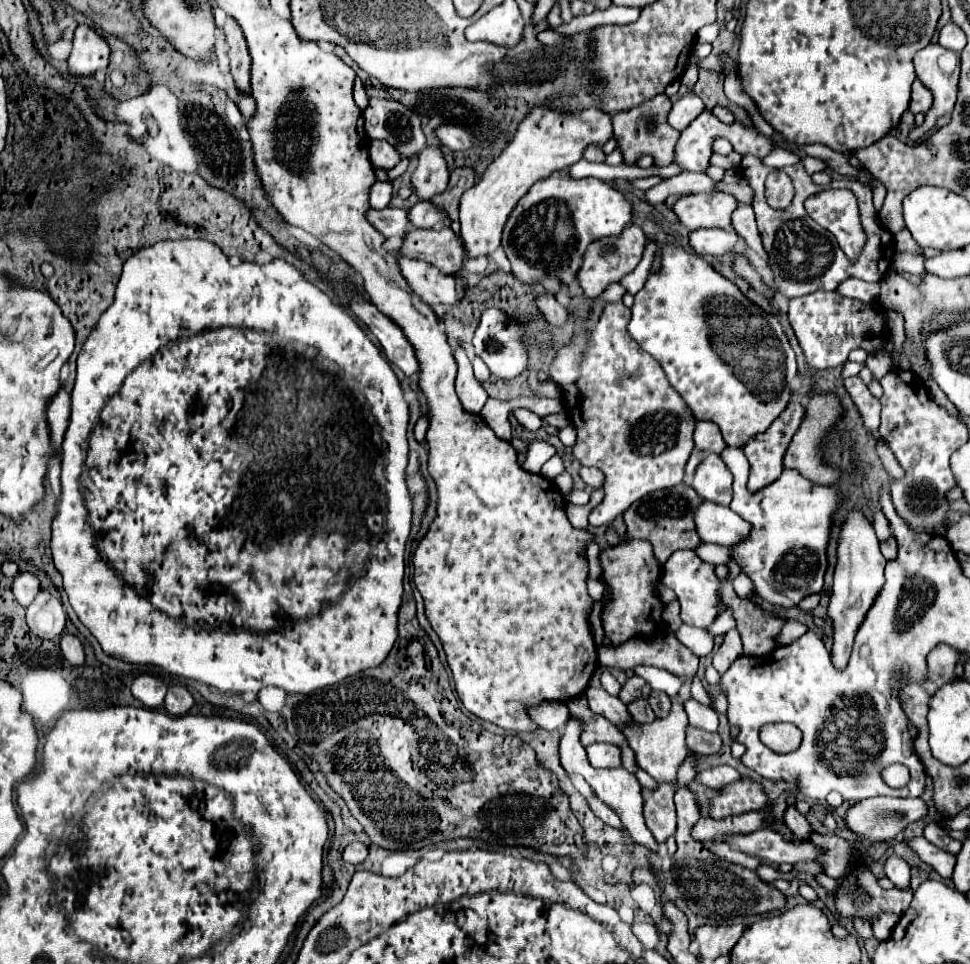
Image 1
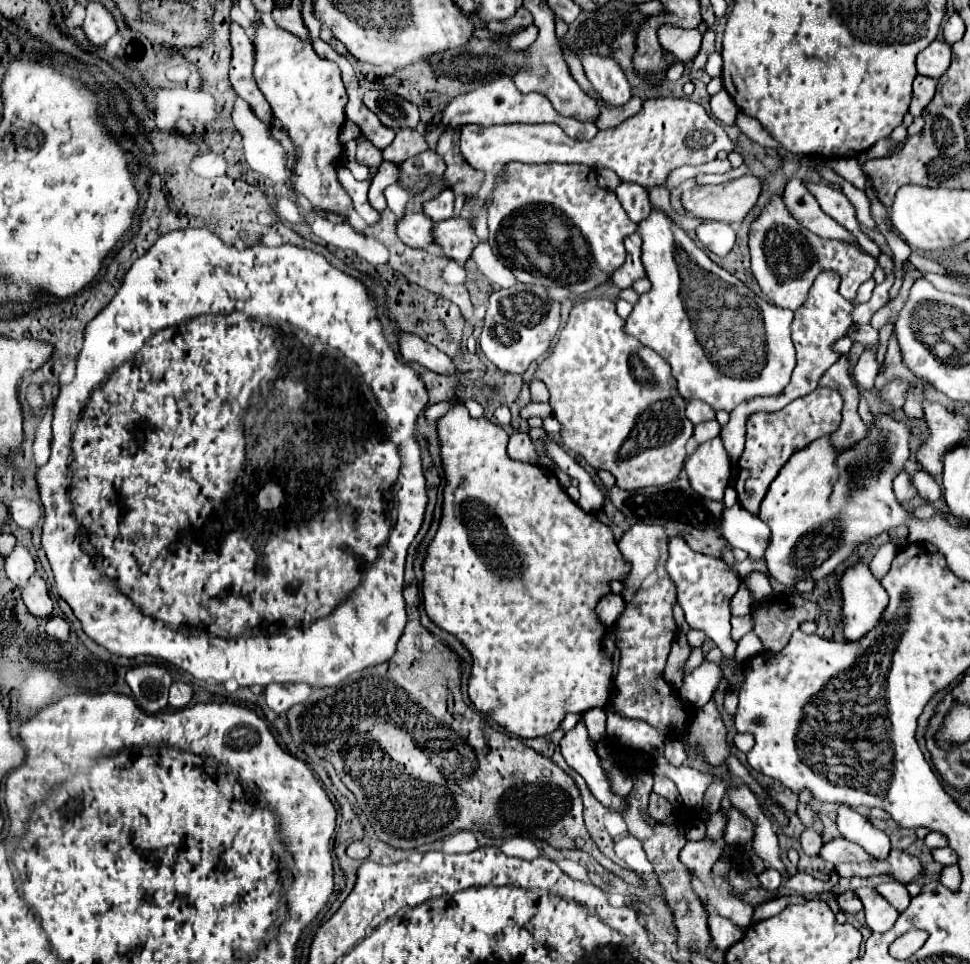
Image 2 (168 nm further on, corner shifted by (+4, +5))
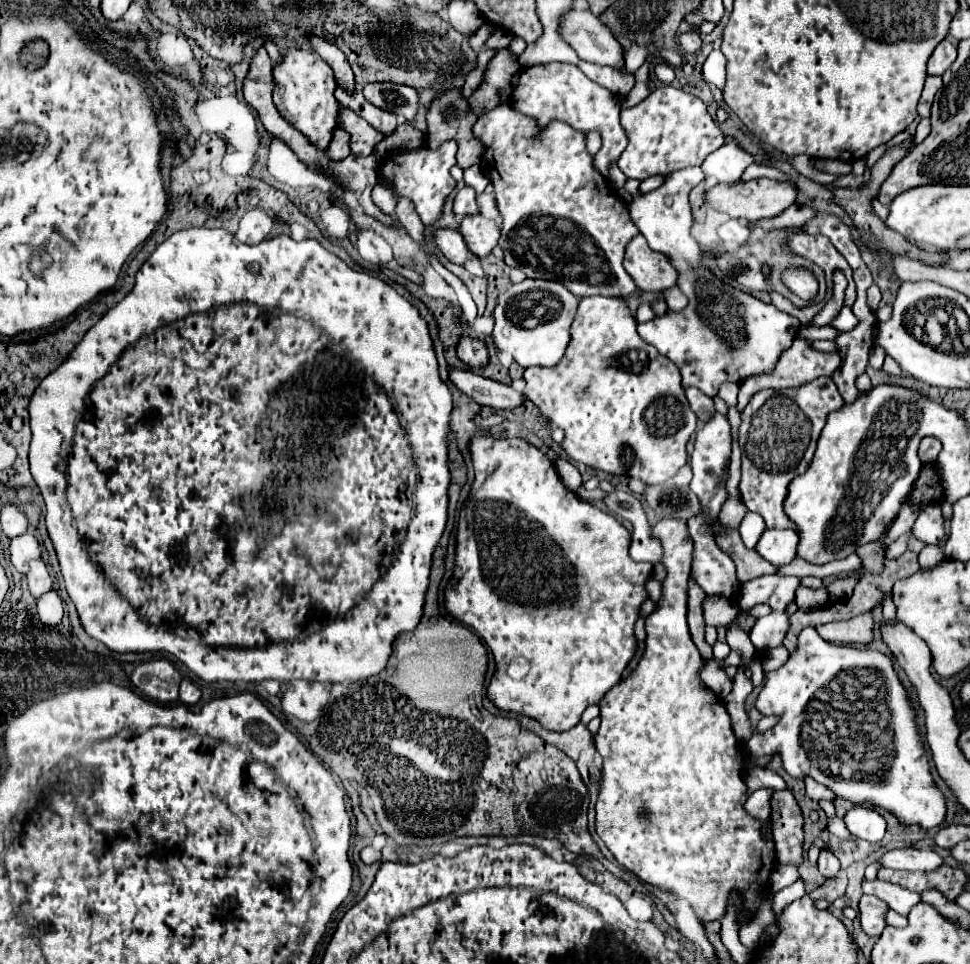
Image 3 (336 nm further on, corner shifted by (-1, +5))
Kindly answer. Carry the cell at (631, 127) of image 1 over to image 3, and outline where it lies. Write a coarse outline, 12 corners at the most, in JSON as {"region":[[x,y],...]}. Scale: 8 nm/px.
{"region":[[569,9],[559,33],[579,59],[625,69],[621,45],[589,9]]}

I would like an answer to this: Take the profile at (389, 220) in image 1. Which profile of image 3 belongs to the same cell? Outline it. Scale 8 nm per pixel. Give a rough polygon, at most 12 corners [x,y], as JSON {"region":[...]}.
{"region":[[439,229],[435,247],[457,265],[473,259],[463,235]]}

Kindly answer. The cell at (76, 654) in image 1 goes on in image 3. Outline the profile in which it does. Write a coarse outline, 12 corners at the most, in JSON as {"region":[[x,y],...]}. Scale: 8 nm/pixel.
{"region":[[55,591],[37,599],[37,613],[45,625],[57,625],[63,603]]}

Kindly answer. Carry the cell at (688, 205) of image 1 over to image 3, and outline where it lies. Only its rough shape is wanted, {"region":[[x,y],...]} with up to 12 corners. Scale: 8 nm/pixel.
{"region":[[775,179],[715,185],[713,209],[759,221],[797,199],[793,181]]}

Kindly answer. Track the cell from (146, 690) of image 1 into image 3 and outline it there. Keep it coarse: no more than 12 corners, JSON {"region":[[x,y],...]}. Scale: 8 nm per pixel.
{"region":[[167,659],[133,671],[133,685],[151,701],[179,699],[179,671]]}

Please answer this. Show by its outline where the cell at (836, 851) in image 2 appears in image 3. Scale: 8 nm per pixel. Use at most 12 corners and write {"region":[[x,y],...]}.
{"region":[[893,849],[879,857],[883,867],[935,871],[937,851]]}

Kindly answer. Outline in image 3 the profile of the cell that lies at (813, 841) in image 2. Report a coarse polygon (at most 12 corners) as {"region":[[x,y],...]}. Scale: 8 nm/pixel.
{"region":[[821,851],[819,873],[835,879],[841,865],[831,851]]}

